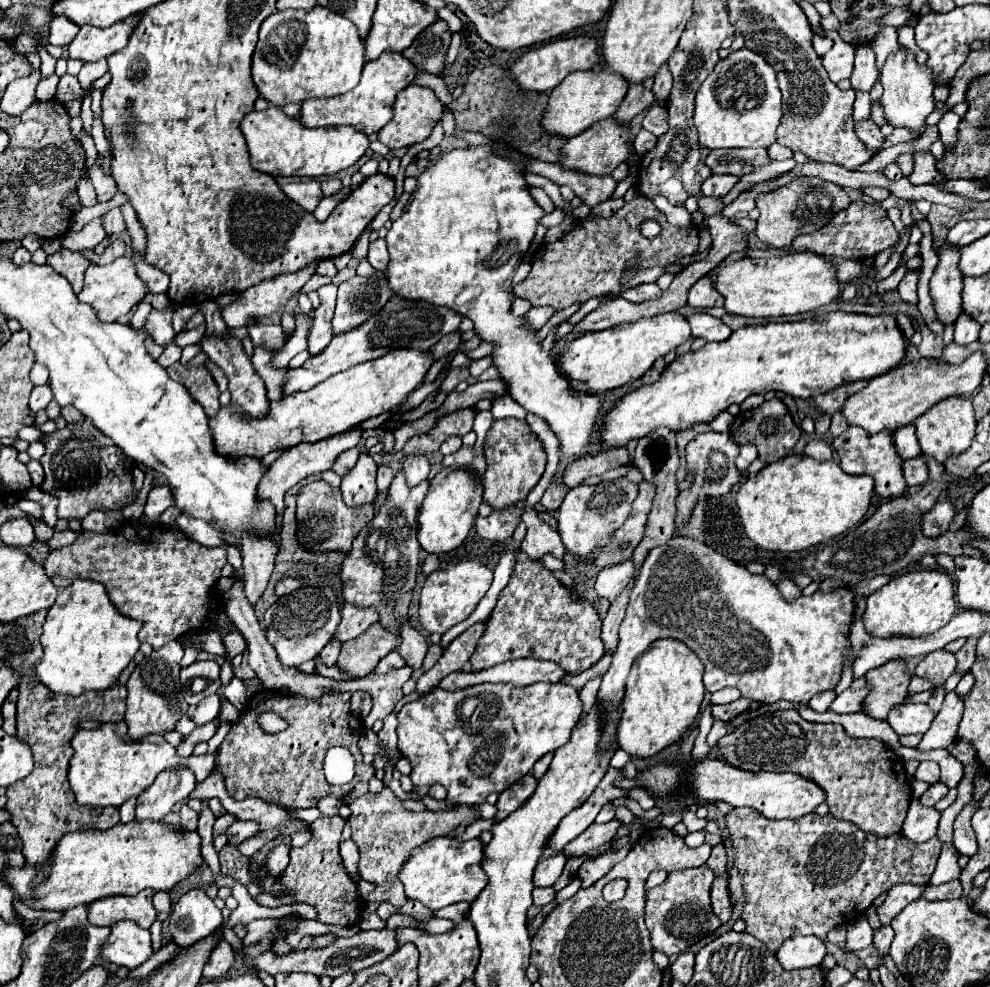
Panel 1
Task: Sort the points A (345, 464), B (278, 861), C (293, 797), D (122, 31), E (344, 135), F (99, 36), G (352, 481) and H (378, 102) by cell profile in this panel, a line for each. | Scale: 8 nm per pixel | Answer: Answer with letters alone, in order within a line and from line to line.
A
B
C
D F
E
G
H

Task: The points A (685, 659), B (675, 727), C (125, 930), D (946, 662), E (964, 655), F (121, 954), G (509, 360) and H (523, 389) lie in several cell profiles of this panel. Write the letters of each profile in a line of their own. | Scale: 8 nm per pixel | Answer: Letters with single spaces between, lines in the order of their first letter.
A B
C F
D
E
G H

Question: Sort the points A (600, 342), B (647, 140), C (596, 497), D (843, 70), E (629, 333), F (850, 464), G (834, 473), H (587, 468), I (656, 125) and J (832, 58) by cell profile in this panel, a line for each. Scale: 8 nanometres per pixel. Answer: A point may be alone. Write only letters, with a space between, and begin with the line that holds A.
A E
B
C
D J
F
G
H
I

